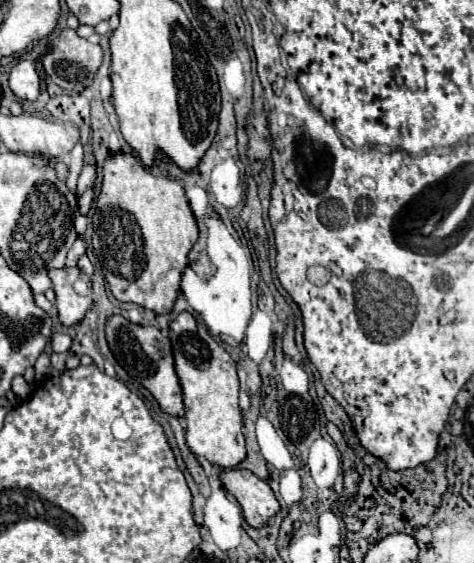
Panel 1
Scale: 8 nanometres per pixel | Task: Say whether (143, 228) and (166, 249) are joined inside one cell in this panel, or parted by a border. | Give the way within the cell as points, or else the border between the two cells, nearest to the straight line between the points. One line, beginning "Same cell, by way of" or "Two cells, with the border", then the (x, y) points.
Same cell, by way of (159, 237)

